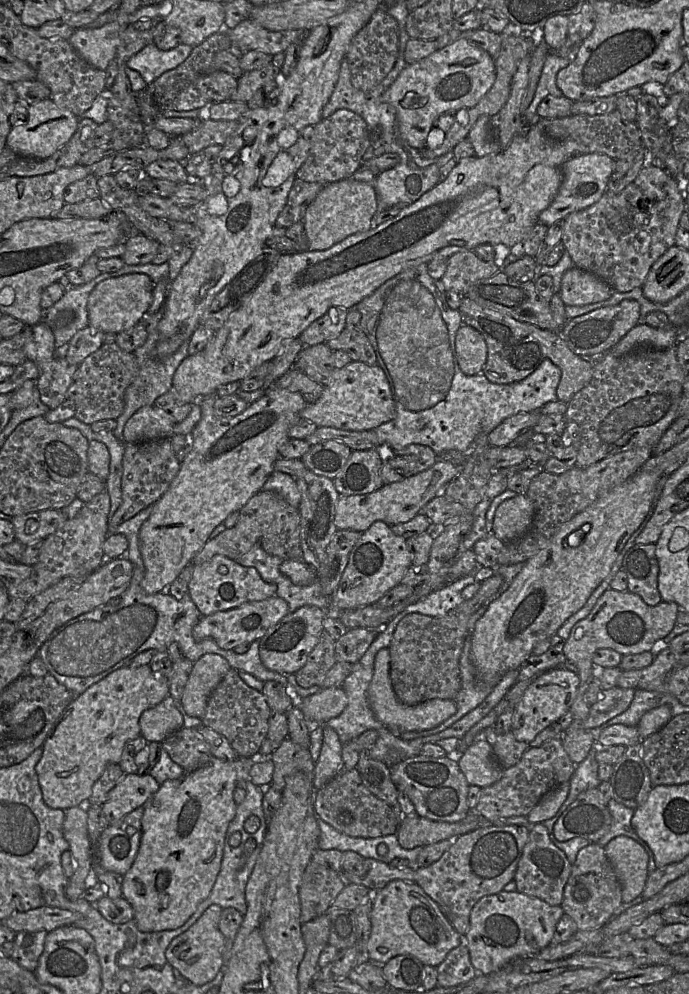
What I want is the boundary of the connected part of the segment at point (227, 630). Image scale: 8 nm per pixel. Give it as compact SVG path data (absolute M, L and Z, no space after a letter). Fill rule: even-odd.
M276 595L262 601L247 602L238 608L203 616L193 628L193 637L197 641L211 638L221 649L233 650L241 644L250 645L253 641L260 640L270 627L288 613L288 603Z

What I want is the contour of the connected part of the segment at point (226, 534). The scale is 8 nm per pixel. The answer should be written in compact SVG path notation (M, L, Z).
M261 490L243 506L239 513L239 519L233 527L226 528L217 537L209 539L193 557L191 561L193 567L209 561L215 555L224 555L236 560L255 544L259 544L266 553L284 560L301 559L300 512L297 507L288 504L275 492Z

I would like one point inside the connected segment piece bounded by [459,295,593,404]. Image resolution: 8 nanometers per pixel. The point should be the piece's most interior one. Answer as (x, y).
(515, 349)

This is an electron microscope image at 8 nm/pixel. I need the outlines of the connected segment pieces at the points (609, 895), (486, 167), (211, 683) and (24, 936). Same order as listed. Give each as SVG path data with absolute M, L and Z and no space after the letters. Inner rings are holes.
M590 843L582 848L572 864L571 874L564 888L561 903L564 913L573 919L578 930L594 930L602 928L622 903L621 885L604 847Z
M523 118L523 132L516 135L505 149L483 157L472 156L460 159L446 178L425 192L418 200L407 205L391 219L377 226L373 226L366 232L352 234L326 250L303 250L293 254L283 253L265 280L258 286L251 297L240 306L239 309L230 314L226 323L217 332L215 332L213 338L209 341L206 347L202 351L194 355L189 355L181 361L172 379L171 391L176 395L176 398L179 401L196 404L197 399L216 393L217 390L224 384L243 380L248 377L249 374L258 366L264 362L274 359L281 353L289 341L294 338L298 338L313 321L326 314L330 308L343 307L345 309L350 309L365 297L372 294L388 279L404 270L422 263L428 263L434 259L448 259L456 252L474 250L476 246L484 243L489 243L492 245L504 244L511 248L518 242L522 242L533 226L539 222L539 214L553 201L562 182L561 167L564 162L571 157L573 156L569 155L569 152L565 150L562 143L549 139L536 126L529 126Z
M214 653L201 656L193 664L180 701L189 716L202 719L212 691L230 669L227 660Z
M45 930L16 932L11 958L21 967L31 972L36 971L47 935Z

